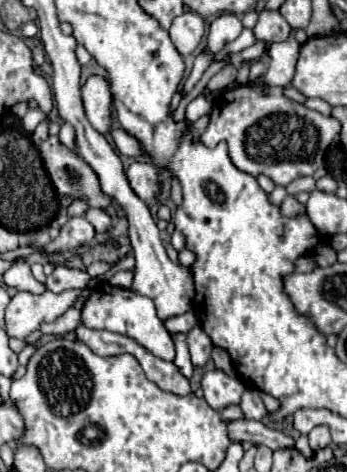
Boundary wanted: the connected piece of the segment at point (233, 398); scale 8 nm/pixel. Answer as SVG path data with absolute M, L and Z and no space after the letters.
M219 368L207 370L203 374L201 388L205 392L205 400L213 410L223 410L225 406L237 404L241 394L245 392L245 386L241 380L233 380Z

